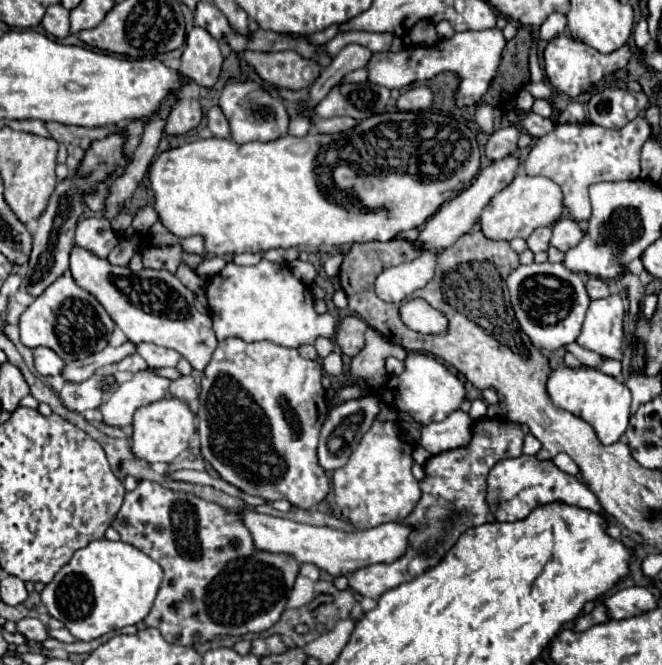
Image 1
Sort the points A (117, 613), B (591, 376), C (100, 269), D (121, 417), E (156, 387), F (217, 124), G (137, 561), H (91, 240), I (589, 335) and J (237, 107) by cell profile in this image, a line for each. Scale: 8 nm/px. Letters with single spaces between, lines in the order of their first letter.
A G
B
C
D E
F
H
I
J

